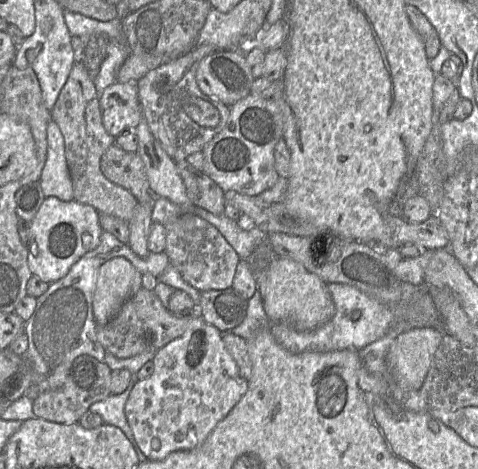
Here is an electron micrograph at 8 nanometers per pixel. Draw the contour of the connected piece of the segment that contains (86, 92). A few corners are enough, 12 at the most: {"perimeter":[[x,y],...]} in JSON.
{"perimeter":[[75,62],[51,110],[74,200],[128,222],[138,204],[101,171],[114,143]]}

